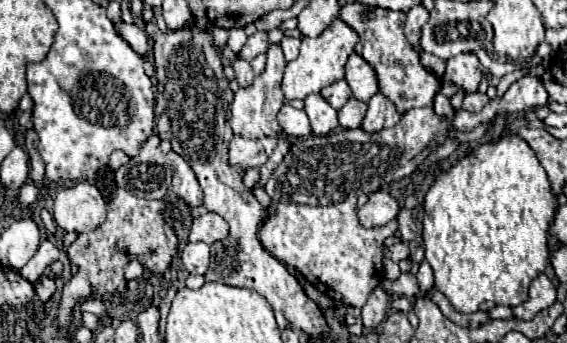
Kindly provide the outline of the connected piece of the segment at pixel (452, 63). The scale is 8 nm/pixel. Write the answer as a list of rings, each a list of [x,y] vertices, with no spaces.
[[[468,52],[468,54],[454,56],[446,62],[444,78],[462,86],[466,92],[476,92],[484,74],[486,68],[478,62],[478,58],[472,52]]]

